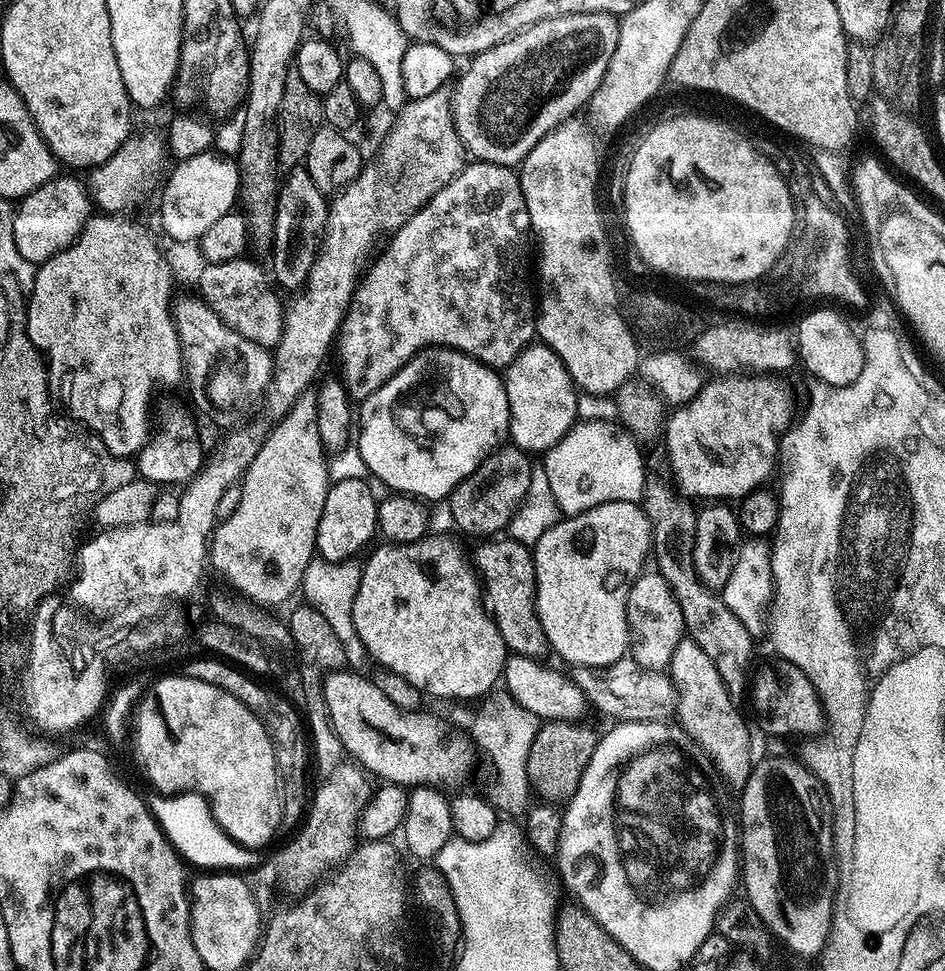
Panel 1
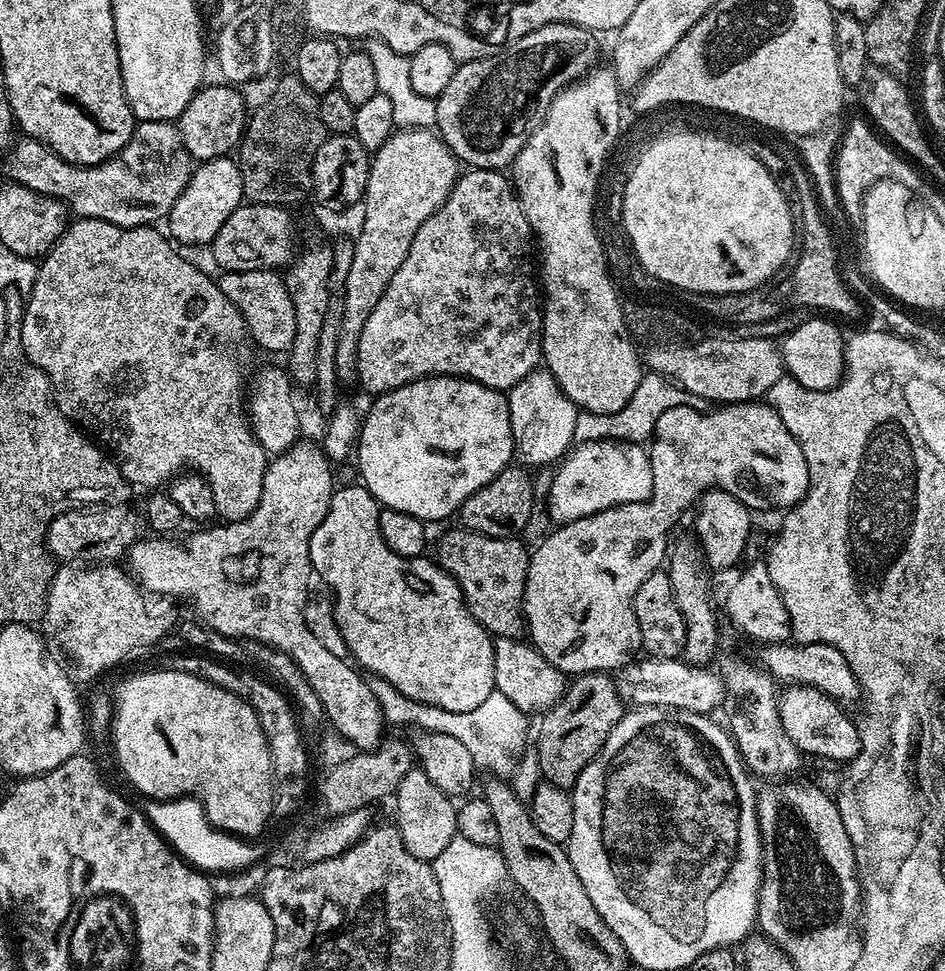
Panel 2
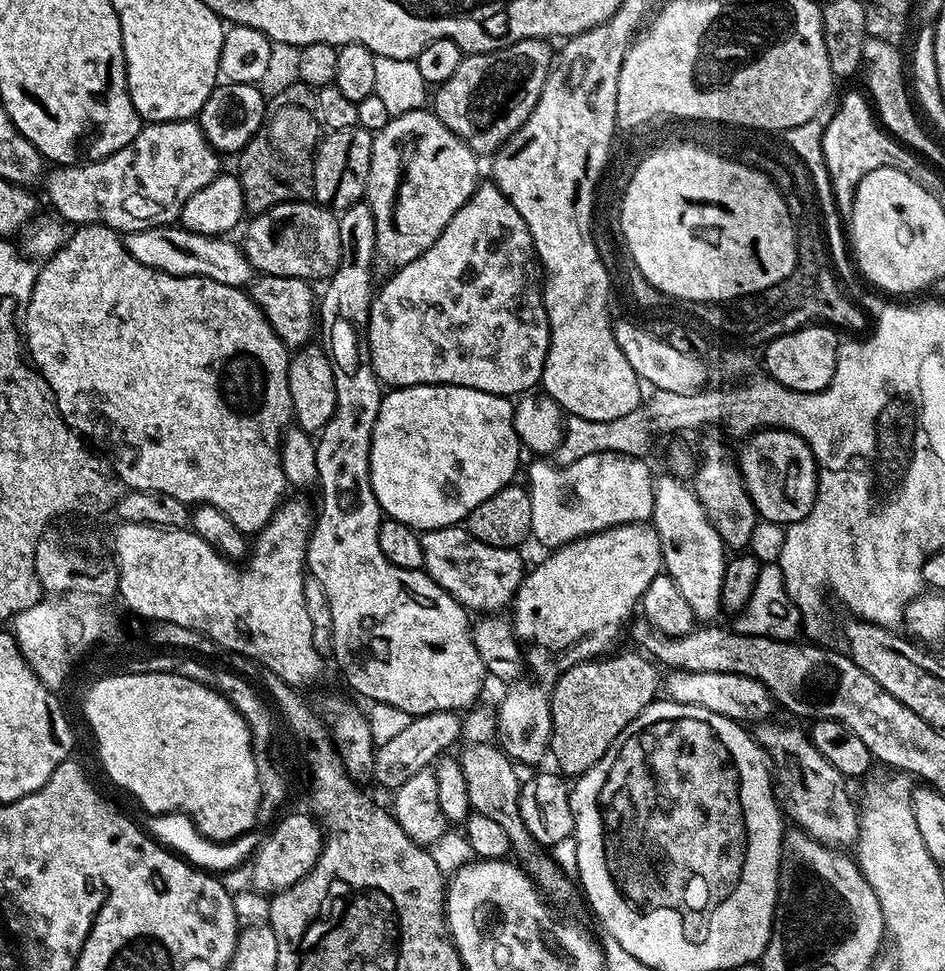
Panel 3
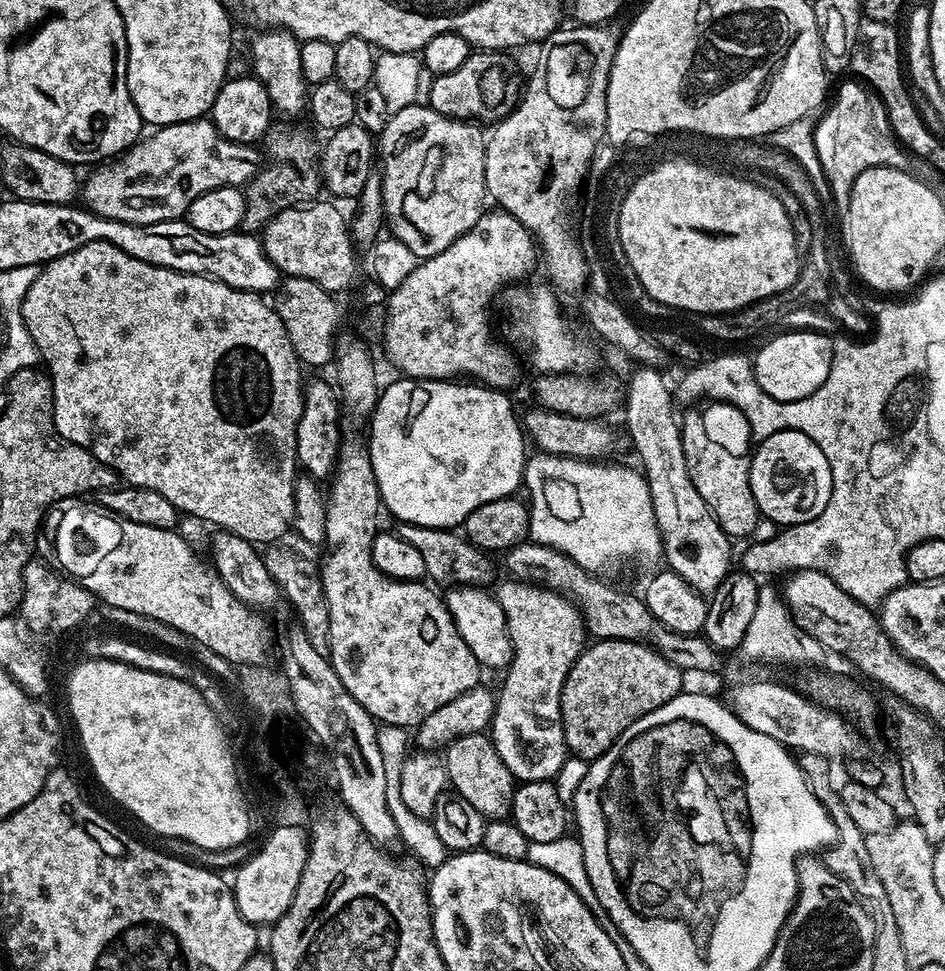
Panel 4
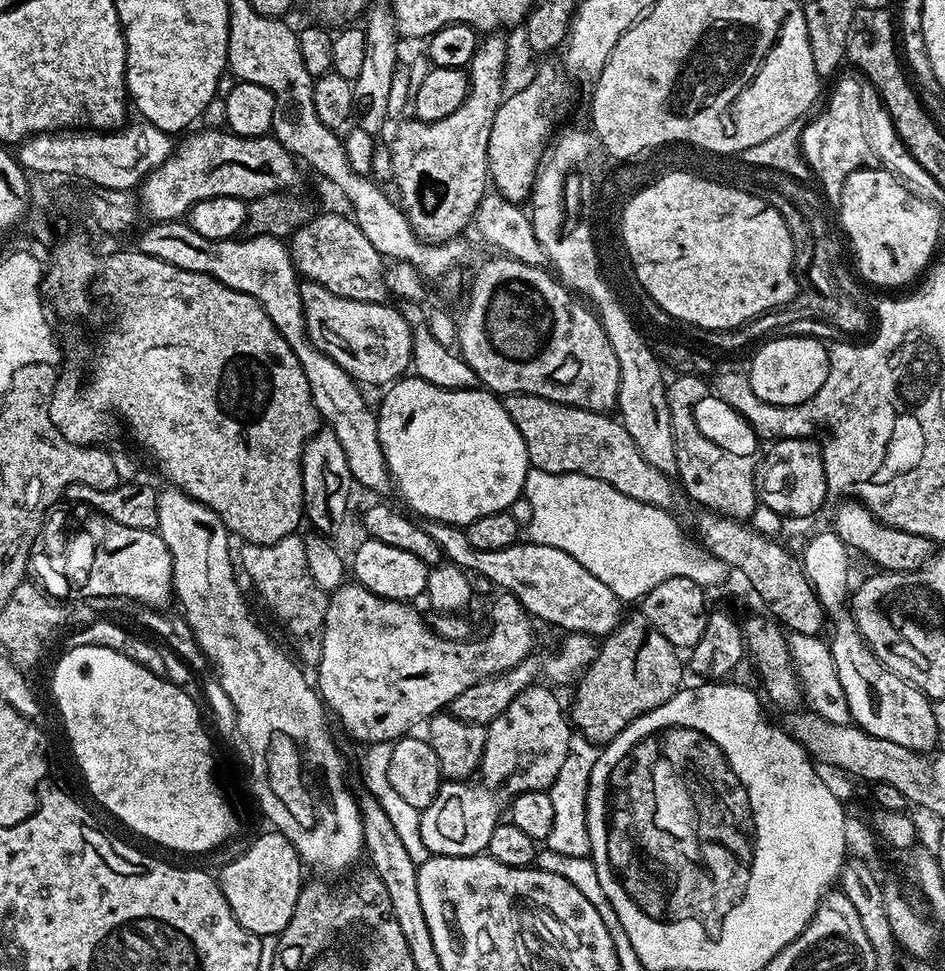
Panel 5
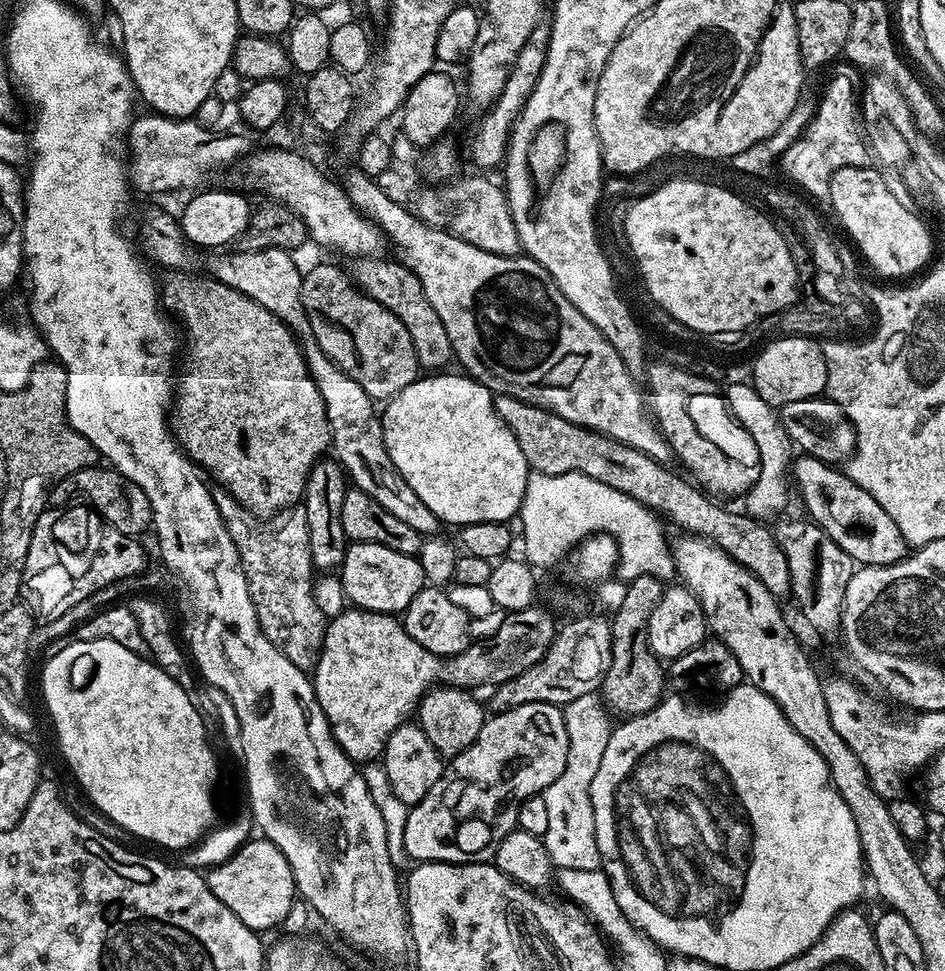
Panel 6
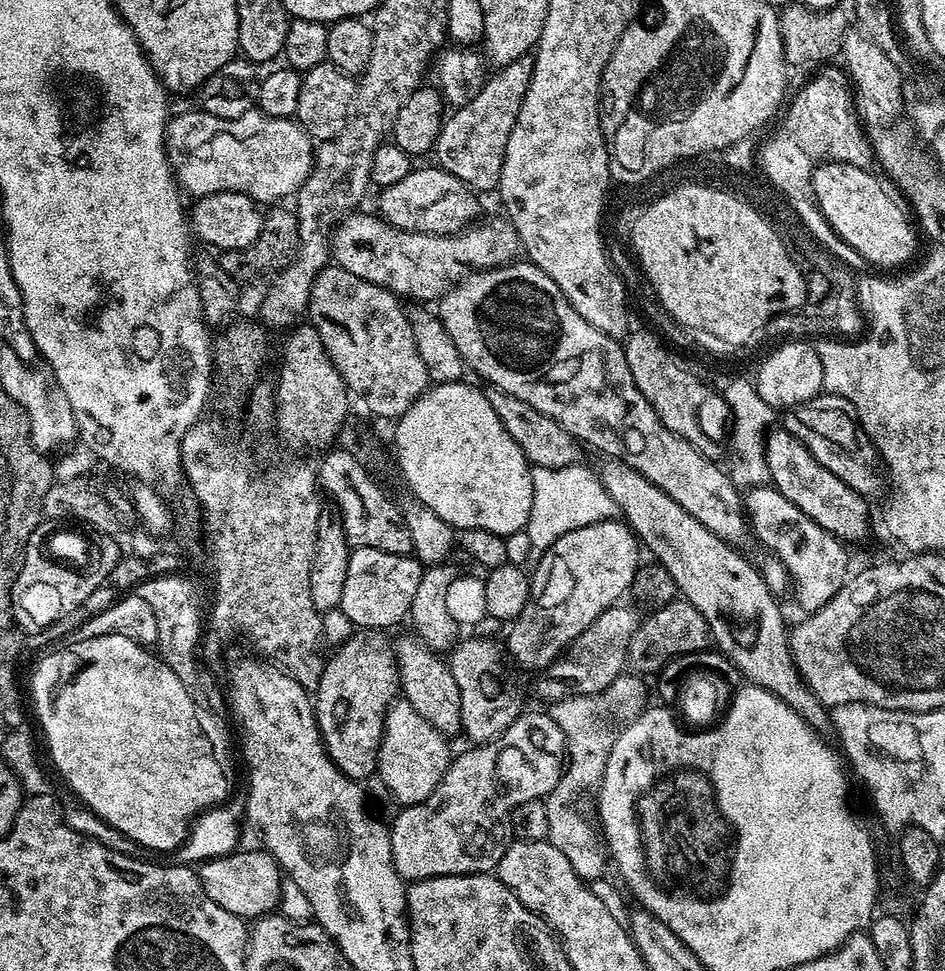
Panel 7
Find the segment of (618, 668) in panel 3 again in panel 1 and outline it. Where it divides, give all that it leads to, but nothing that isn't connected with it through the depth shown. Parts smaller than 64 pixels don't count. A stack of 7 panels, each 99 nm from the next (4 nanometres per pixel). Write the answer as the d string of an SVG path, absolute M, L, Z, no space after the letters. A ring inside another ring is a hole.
M575 719L549 720L541 723L538 734L530 746L528 759L528 779L531 791L537 792L541 801L553 806L567 805L573 794L578 790L584 767L596 749L598 732L578 724Z

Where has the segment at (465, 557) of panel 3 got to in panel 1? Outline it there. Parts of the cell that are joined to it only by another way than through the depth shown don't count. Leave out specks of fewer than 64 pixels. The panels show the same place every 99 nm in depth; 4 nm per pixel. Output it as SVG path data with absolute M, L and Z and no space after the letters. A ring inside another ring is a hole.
M504 538L481 539L472 556L470 552L470 564L478 577L479 587L488 591L487 611L498 626L498 634L502 634L502 642L509 653L544 658L544 655L549 655L550 649L546 630L542 630L536 609L536 557L525 541L500 539Z

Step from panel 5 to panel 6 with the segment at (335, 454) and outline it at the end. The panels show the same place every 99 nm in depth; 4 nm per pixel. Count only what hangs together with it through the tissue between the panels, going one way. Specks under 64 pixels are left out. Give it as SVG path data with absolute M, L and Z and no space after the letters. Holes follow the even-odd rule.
M321 458L312 467L312 473L308 476L308 485L304 488L302 519L310 534L312 567L324 574L339 569L350 543L348 535L342 530L342 502L349 487L346 473L339 463L332 458Z

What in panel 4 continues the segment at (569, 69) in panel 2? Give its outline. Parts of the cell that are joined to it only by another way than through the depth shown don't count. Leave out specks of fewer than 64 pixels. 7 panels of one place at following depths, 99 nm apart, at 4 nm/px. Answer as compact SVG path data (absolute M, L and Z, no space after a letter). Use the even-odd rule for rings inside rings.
M476 50L469 55L468 60L466 62L462 62L462 66L458 66L458 70L454 70L450 74L446 74L445 76L435 77L431 82L432 85L427 85L426 88L426 96L428 92L428 97L426 97L427 103L437 112L438 114L442 114L443 116L449 116L450 118L454 118L455 120L471 120L473 122L485 122L484 120L492 120L491 122L499 122L504 119L504 117L508 116L512 113L512 109L516 106L516 101L518 99L518 84L516 88L516 76L512 73L512 68L508 65L507 55L501 54L496 50Z

